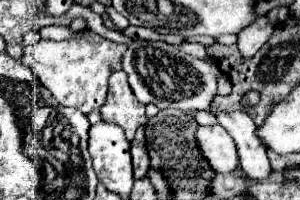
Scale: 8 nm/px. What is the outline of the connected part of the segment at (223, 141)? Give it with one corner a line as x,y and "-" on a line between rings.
200,126
196,136
204,158
220,174
230,174
238,168
238,150
232,136
220,126

